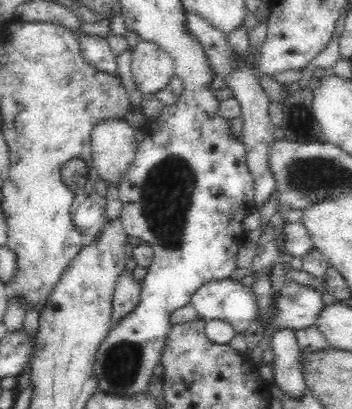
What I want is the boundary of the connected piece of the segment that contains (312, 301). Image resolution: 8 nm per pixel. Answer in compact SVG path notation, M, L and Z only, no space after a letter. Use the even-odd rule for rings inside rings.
M286 279L281 297L277 299L277 313L272 317L271 328L300 330L316 327L325 306L319 290Z

